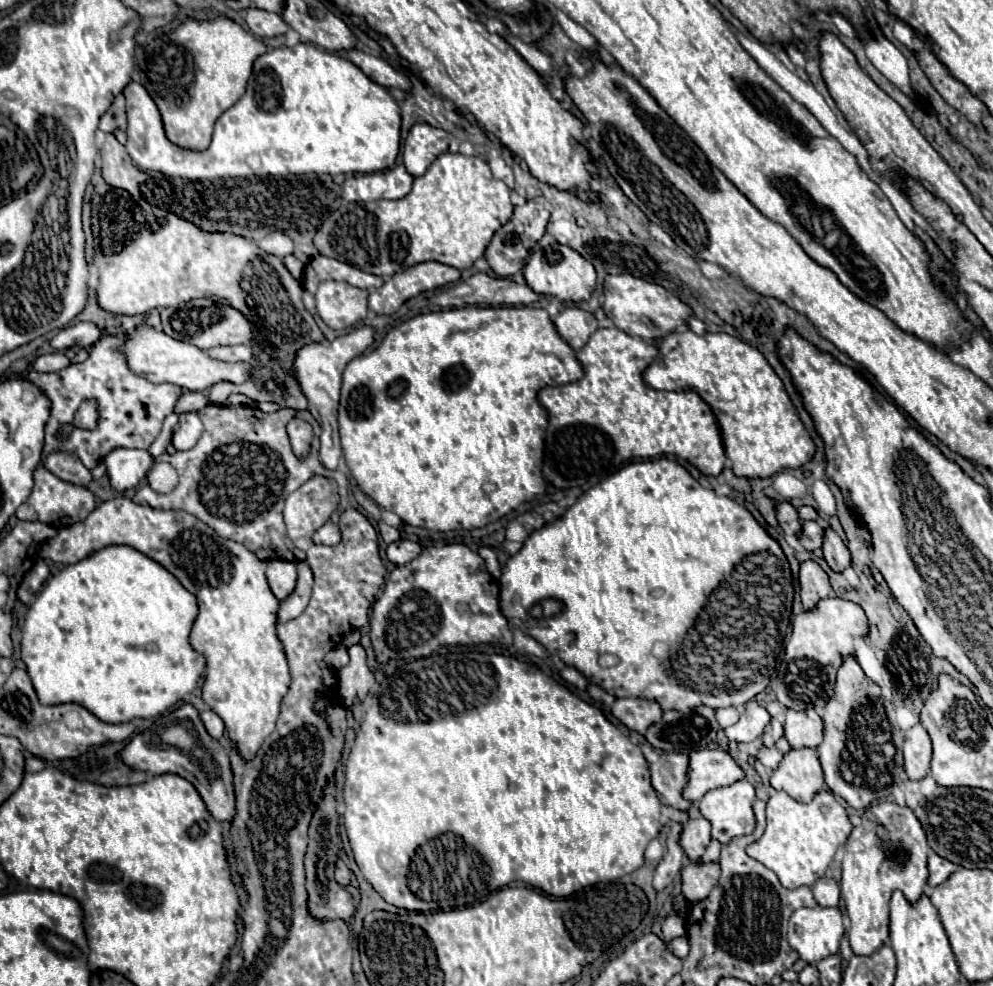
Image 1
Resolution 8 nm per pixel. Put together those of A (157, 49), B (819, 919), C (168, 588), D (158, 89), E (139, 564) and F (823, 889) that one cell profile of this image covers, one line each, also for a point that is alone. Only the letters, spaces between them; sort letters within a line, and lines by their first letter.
A D
B
C E
F

